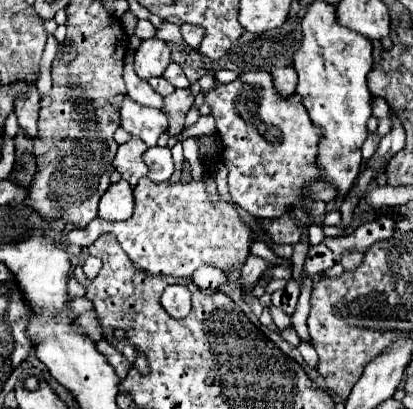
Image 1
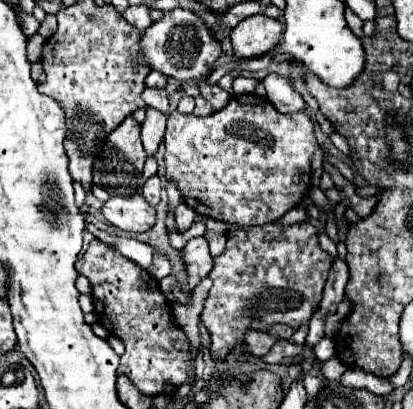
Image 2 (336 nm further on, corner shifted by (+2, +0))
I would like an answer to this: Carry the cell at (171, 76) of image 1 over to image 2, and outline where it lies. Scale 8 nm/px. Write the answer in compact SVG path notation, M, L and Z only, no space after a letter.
M151 70L151 72L147 74L147 78L145 78L145 84L151 86L151 88L165 88L167 76L161 74L161 72L157 72L157 70Z

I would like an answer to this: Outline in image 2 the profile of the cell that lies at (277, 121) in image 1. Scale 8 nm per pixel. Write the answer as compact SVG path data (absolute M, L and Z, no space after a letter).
M243 94L243 96L233 96L229 100L229 104L219 110L219 112L213 112L211 116L205 116L205 118L197 118L193 114L181 114L181 112L173 112L169 118L167 118L167 132L165 132L165 166L167 166L167 178L173 178L177 180L177 186L187 202L187 206L191 206L197 214L203 214L203 216L209 216L209 218L215 218L215 220L223 220L223 222L229 222L229 224L239 224L239 226L255 226L255 224L267 224L267 222L273 222L277 218L281 218L285 212L289 212L291 208L299 206L305 198L307 192L311 192L313 188L313 182L311 182L311 160L313 160L313 154L315 150L319 148L317 144L317 138L315 138L315 122L305 114L281 114L273 108L273 104L269 104L267 100L261 100L261 98L255 98L253 94Z

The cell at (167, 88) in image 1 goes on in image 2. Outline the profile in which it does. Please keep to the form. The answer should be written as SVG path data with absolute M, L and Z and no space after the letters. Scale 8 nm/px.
M145 88L143 94L141 94L141 98L143 98L143 102L145 102L147 106L153 106L155 110L167 114L169 102L167 102L167 92L165 92L163 88L161 88L161 90L159 90L159 88Z

